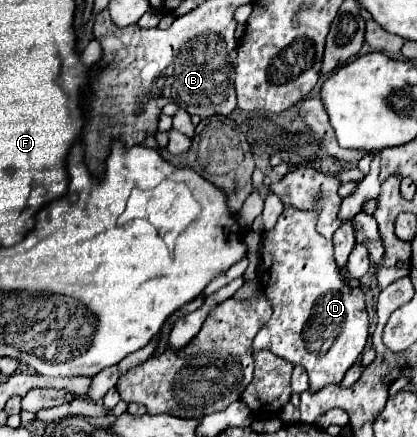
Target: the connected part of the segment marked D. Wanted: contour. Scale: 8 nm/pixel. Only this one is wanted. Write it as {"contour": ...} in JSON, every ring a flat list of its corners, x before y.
{"contour":[[285,206,277,224,269,232,265,232,259,280,265,294,273,302,273,316,253,340,253,350,269,350,279,358,303,366,309,374,309,390,319,390,325,384,339,384,343,374,361,356,369,336,365,294,361,288,351,288,343,282,333,258,333,244,323,236,317,236,315,220,317,212,299,212,293,206]]}

